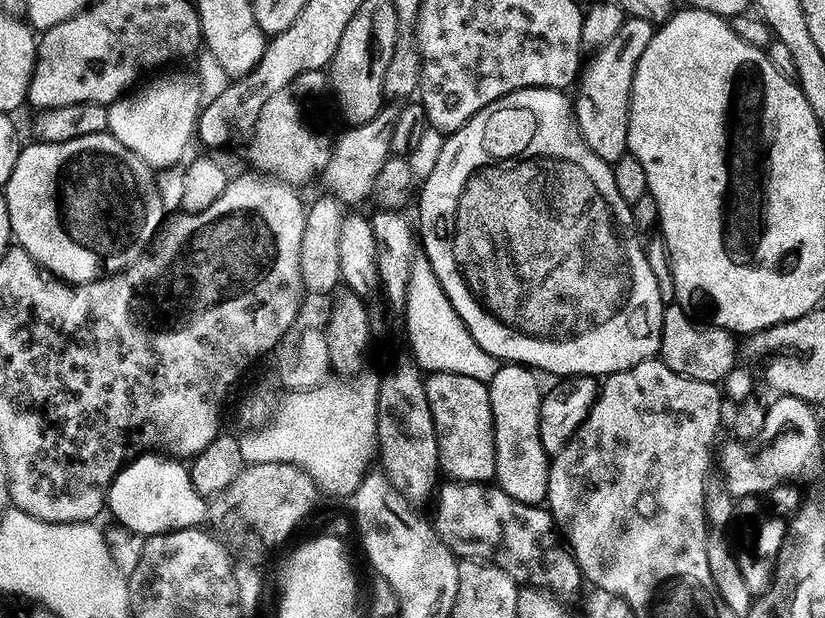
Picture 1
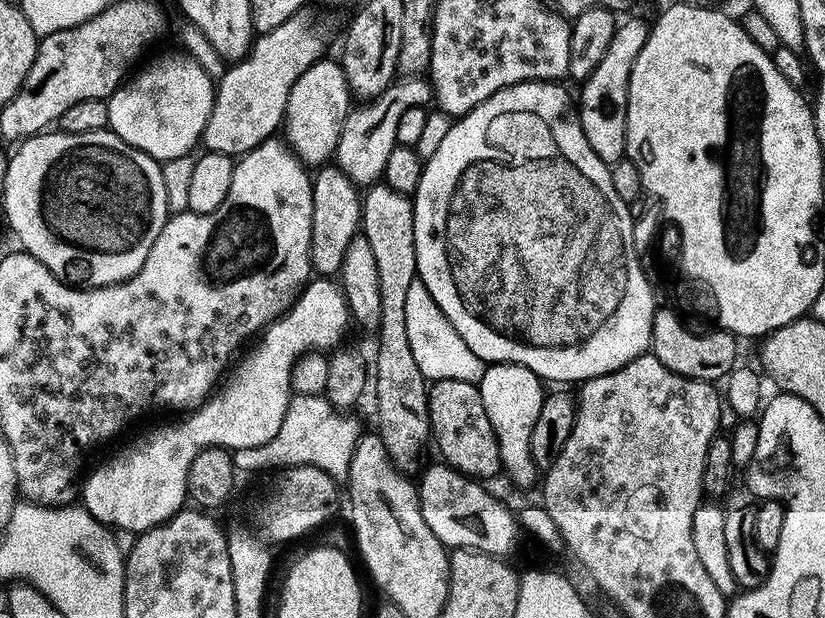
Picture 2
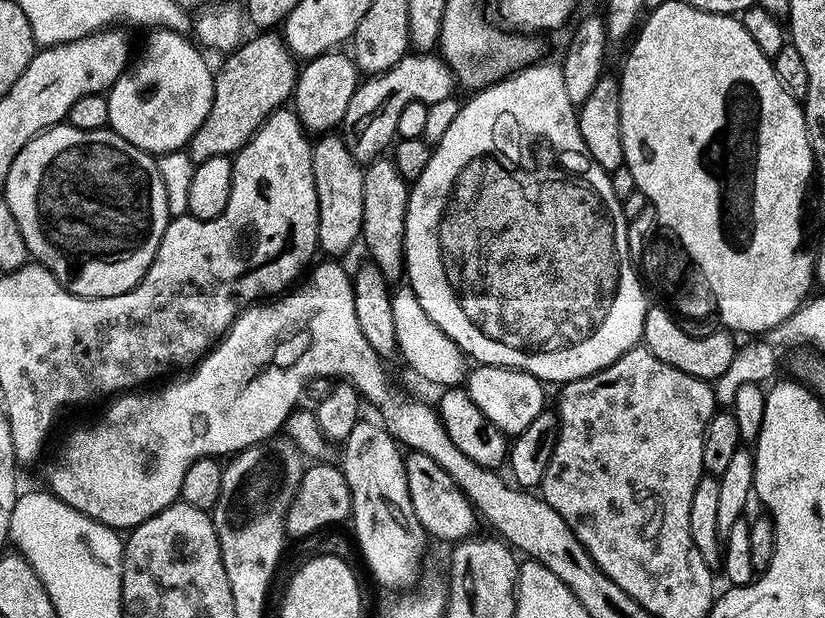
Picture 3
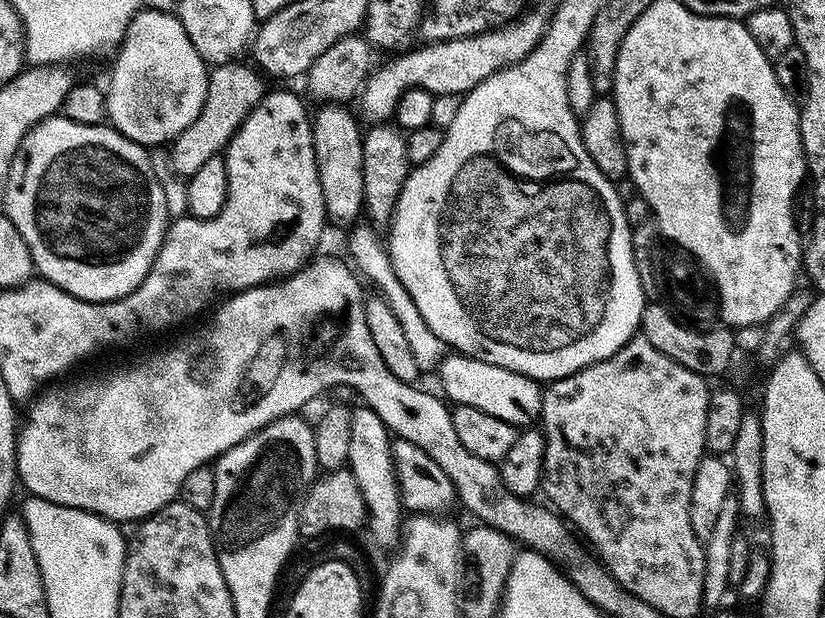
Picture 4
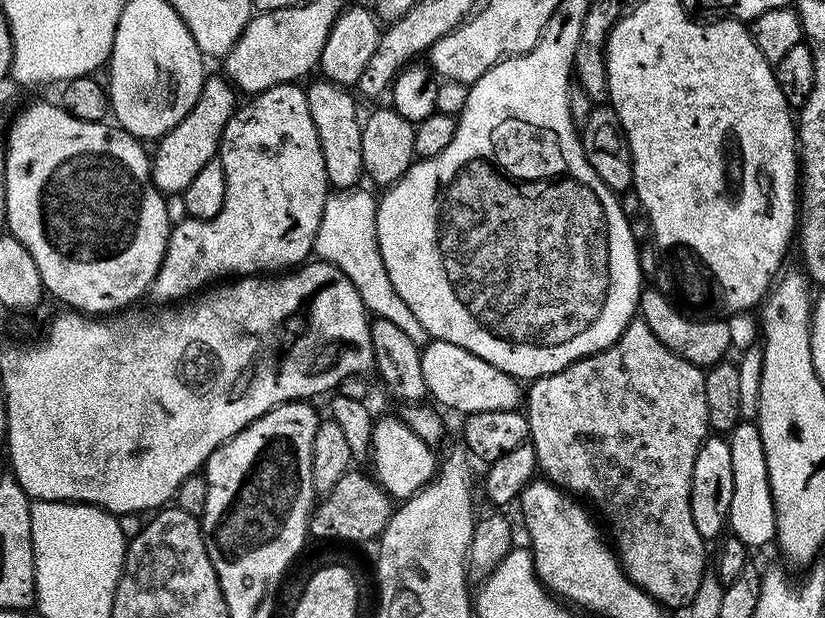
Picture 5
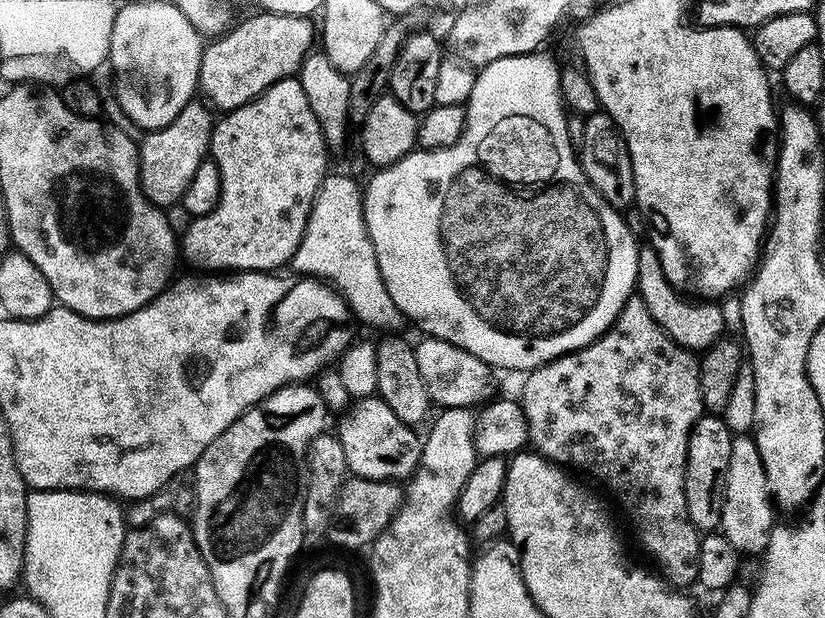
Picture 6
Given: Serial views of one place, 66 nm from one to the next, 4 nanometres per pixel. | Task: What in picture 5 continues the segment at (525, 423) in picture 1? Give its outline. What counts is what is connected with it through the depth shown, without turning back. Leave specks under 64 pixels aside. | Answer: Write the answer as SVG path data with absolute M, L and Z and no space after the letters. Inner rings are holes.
M432 340L423 345L420 357L422 378L426 378L431 399L436 399L437 405L445 404L459 414L521 407L522 388L516 377L507 376L498 370L498 366L490 366L490 362L470 354L470 350L462 350L462 346L454 346L445 340Z

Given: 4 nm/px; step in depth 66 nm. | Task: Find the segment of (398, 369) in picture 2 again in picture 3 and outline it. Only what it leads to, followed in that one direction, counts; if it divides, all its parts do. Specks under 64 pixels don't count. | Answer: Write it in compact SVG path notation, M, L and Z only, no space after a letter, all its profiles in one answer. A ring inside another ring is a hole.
M377 158L364 168L362 178L362 244L368 247L367 259L382 270L389 282L405 275L404 231L408 209L409 181L398 174L398 166L391 158Z

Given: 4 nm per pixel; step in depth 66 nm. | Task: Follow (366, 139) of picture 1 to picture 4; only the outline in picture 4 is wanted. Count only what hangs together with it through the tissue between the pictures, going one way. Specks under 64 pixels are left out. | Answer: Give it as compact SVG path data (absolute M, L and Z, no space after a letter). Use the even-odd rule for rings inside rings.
M527 11L515 22L499 29L480 32L478 35L442 40L438 44L421 43L413 52L401 51L394 60L388 61L369 75L359 93L360 108L368 122L388 122L395 117L396 107L404 94L412 88L421 88L433 96L459 96L471 92L501 68L524 60L540 44L547 28L547 15Z

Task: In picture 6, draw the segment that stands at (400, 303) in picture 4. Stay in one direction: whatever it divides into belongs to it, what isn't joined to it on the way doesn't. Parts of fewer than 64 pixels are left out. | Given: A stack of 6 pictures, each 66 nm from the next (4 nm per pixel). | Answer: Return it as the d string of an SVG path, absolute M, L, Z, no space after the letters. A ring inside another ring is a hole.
M325 175L320 184L318 194L312 202L310 218L306 222L306 234L291 258L291 267L296 267L297 273L314 276L331 284L346 301L348 311L357 321L361 320L372 328L400 330L400 327L406 324L406 317L398 310L398 306L394 306L394 298L390 298L390 290L386 290L386 282L382 282L382 270L378 270L378 258L374 254L374 246L370 242L370 234L364 221L364 197L361 185L356 185L348 176L332 175Z

